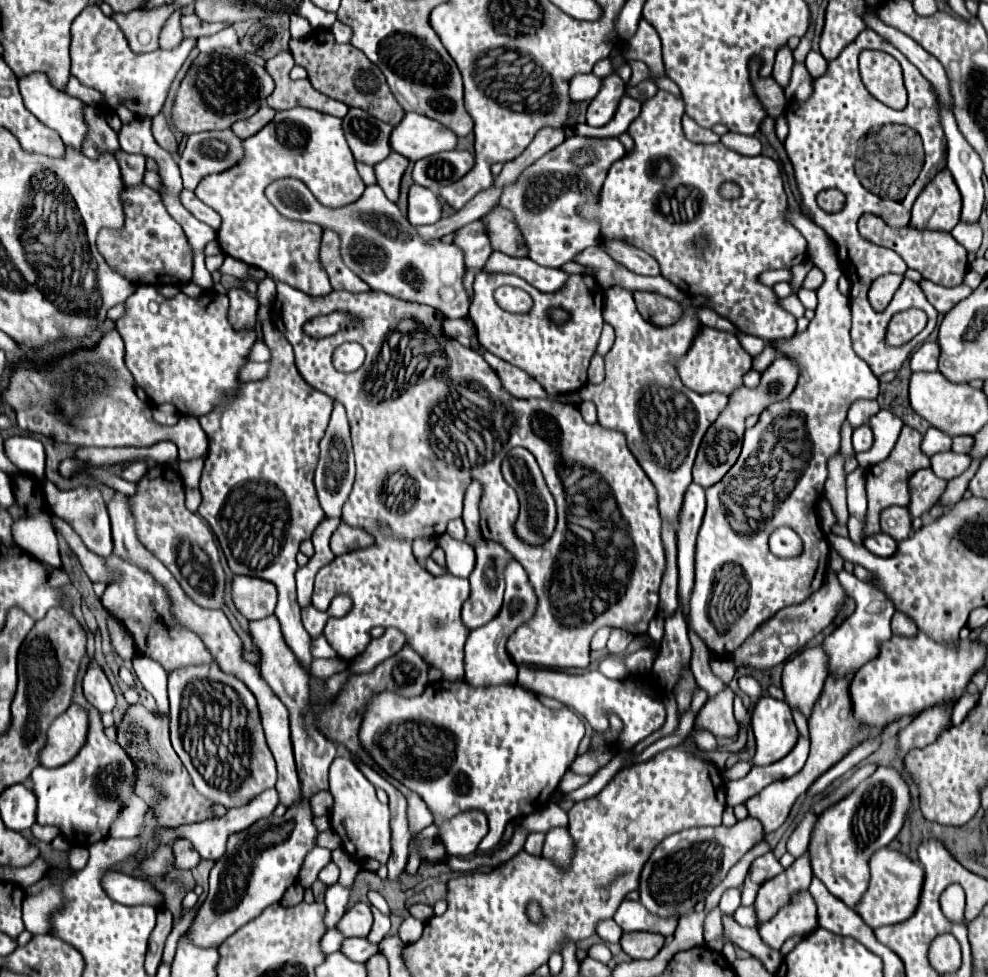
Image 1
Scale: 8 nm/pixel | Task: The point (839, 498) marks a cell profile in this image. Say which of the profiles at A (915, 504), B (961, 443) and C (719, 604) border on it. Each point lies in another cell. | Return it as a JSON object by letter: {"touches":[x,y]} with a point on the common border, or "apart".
{"A":"apart","B":"apart","C":{"touches":[827,471]}}

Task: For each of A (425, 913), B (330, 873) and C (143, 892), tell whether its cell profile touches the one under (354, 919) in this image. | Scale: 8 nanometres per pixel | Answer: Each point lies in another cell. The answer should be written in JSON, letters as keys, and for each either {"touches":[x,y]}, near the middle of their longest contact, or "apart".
{"A":"apart","B":"apart","C":"apart"}

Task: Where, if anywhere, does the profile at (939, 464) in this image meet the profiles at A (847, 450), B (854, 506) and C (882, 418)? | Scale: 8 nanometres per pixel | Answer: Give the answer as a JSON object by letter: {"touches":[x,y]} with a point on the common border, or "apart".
{"A":"apart","B":"apart","C":"apart"}

